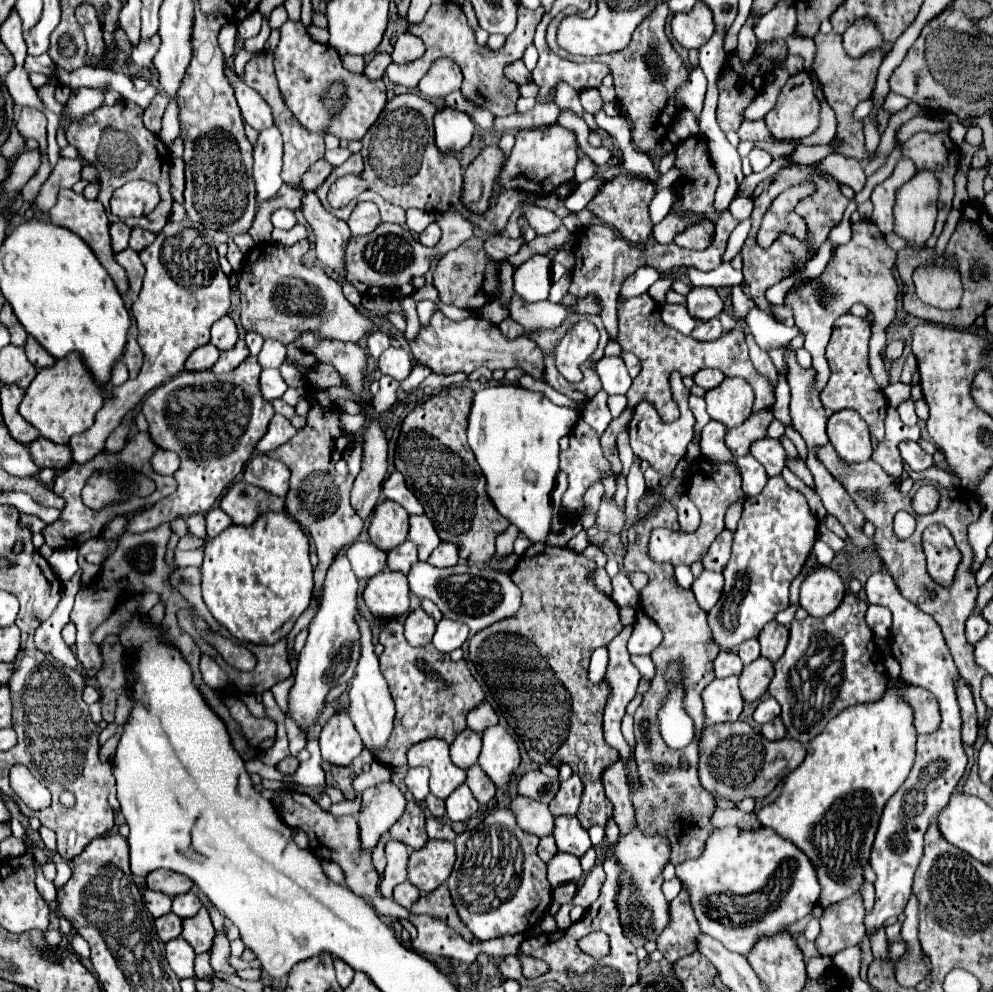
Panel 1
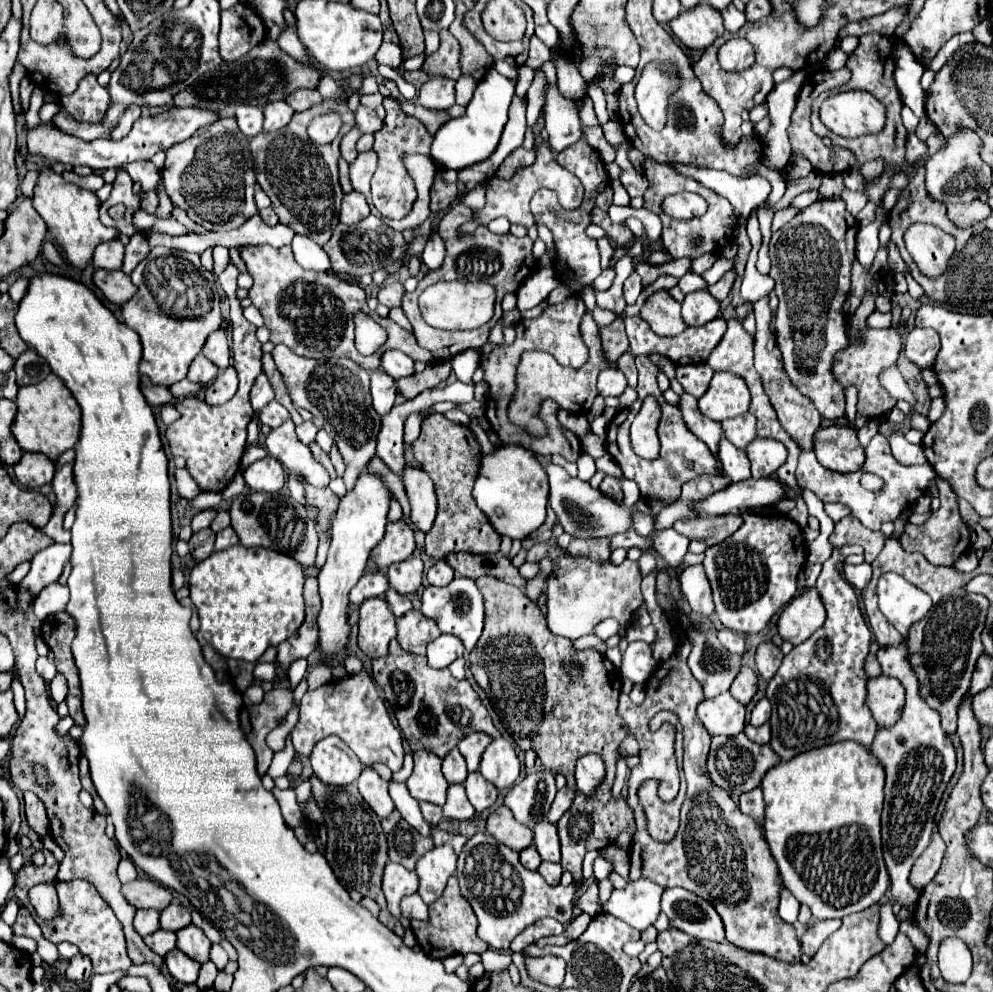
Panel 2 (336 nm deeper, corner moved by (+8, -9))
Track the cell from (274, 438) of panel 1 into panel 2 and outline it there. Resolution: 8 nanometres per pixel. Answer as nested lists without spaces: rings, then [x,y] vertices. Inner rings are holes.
[[[305,421],[303,425],[299,425],[299,427],[295,429],[295,433],[297,433],[297,437],[299,437],[299,441],[301,441],[301,443],[309,445],[309,443],[313,443],[313,441],[315,441],[317,427],[315,427],[315,423],[313,423],[313,421]]]

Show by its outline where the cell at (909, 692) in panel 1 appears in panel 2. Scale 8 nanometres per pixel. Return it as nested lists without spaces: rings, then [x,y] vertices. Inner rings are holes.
[[[881,675],[867,681],[867,705],[879,727],[889,729],[899,721],[903,701],[903,685],[897,679]]]

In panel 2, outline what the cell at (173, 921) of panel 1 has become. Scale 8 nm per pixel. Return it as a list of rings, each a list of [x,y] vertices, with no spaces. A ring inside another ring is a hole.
[[[159,929],[159,931],[151,933],[151,935],[147,935],[147,937],[145,937],[145,943],[147,943],[149,949],[153,949],[157,955],[163,957],[163,955],[169,953],[171,949],[175,949],[175,933]]]

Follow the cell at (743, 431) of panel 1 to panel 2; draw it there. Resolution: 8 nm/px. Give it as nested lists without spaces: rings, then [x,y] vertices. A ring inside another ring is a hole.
[[[745,413],[735,419],[727,419],[721,423],[725,437],[737,445],[737,449],[745,449],[757,435],[755,435],[755,417]]]

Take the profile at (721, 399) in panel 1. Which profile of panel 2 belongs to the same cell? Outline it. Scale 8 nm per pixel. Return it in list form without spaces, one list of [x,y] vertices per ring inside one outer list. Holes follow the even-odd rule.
[[[715,373],[707,393],[699,399],[699,409],[713,421],[725,421],[749,411],[749,389],[733,373]]]

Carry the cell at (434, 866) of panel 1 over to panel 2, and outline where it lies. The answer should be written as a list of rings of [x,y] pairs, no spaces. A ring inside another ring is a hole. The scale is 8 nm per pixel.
[[[449,845],[433,847],[417,861],[417,875],[419,875],[419,897],[429,905],[437,901],[445,889],[447,879],[455,873],[457,855]]]

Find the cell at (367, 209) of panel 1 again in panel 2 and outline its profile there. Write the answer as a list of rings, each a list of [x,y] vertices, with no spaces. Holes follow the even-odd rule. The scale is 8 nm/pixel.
[[[351,191],[349,195],[343,197],[343,205],[341,205],[341,215],[339,221],[345,225],[357,225],[363,217],[369,215],[369,205],[365,201],[365,197],[357,191]]]

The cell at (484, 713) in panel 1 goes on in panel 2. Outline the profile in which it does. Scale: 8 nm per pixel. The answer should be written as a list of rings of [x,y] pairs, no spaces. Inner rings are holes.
[[[471,733],[471,735],[463,737],[463,741],[457,745],[459,751],[461,751],[461,755],[467,761],[469,771],[477,771],[481,755],[487,749],[489,743],[491,743],[491,737],[487,733]]]

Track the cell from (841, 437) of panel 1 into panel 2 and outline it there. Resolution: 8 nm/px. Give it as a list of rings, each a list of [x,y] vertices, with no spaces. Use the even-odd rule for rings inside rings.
[[[849,425],[821,427],[815,433],[815,455],[821,465],[839,473],[859,471],[865,461],[857,431]]]

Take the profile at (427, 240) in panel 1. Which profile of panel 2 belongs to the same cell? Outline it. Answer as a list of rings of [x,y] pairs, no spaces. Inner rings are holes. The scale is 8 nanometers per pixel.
[[[433,233],[429,237],[429,241],[425,243],[425,249],[421,253],[421,259],[423,263],[429,267],[429,269],[437,269],[441,263],[443,263],[443,257],[445,257],[445,245],[443,245],[443,239]]]

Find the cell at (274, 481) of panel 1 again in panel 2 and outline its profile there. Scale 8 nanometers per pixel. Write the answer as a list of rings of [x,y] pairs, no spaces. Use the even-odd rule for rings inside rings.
[[[271,455],[249,465],[243,477],[253,491],[263,491],[263,493],[277,493],[285,485],[285,469]]]

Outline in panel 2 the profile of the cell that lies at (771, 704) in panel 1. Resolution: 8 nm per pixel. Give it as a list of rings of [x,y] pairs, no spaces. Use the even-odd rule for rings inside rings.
[[[763,697],[763,699],[755,705],[755,709],[751,711],[751,725],[753,725],[753,727],[759,727],[759,725],[767,723],[767,721],[769,721],[769,715],[771,715],[771,705],[769,705],[769,701]]]

